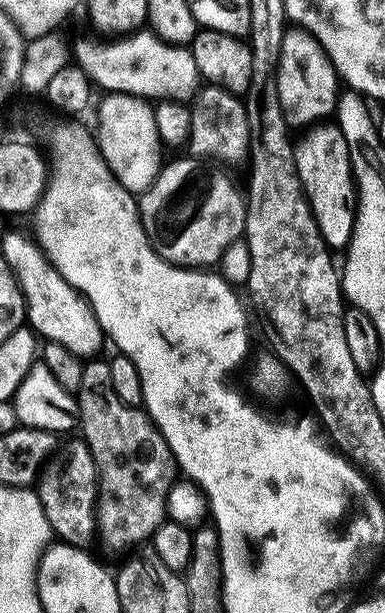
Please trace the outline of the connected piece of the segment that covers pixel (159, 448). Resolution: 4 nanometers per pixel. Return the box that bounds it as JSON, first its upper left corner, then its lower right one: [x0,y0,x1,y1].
[75,360,175,551]

